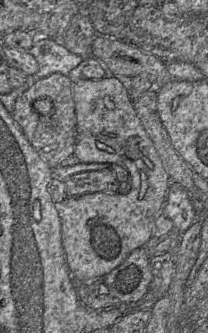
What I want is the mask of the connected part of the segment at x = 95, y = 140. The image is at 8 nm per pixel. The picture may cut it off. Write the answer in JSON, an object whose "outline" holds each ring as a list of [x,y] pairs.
{"outline":[[[116,76],[101,79],[81,79],[73,82],[73,100],[76,114],[76,139],[73,154],[80,163],[119,164],[129,173],[131,188],[128,193],[86,193],[66,197],[59,206],[61,240],[70,272],[76,283],[102,278],[135,249],[143,246],[152,237],[155,220],[161,213],[167,191],[172,182],[162,165],[153,142],[143,128],[133,107],[126,80]]]}

